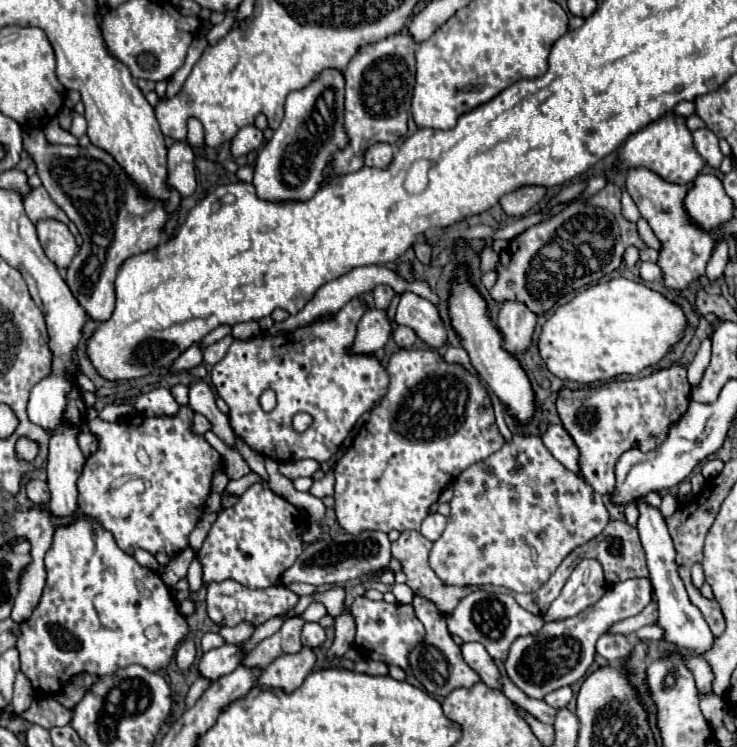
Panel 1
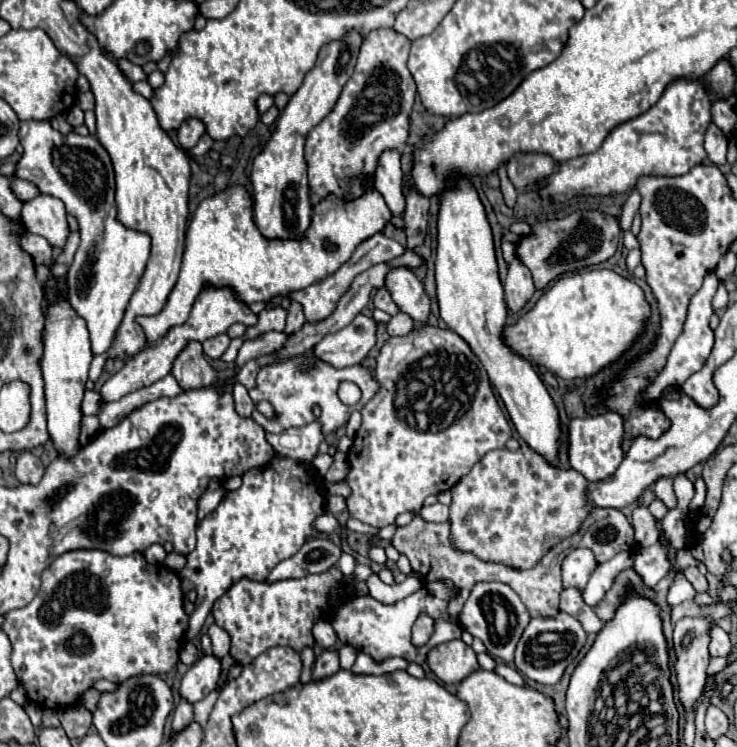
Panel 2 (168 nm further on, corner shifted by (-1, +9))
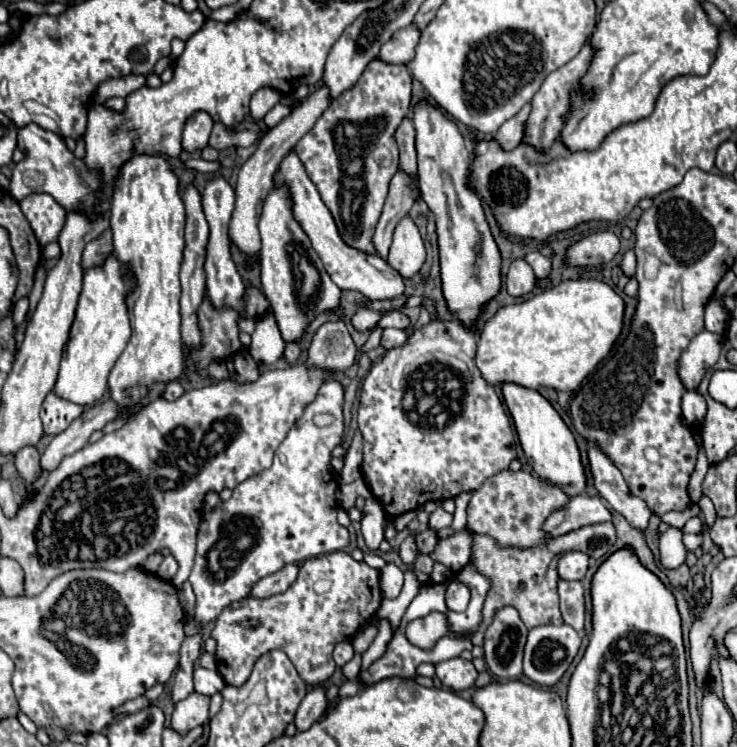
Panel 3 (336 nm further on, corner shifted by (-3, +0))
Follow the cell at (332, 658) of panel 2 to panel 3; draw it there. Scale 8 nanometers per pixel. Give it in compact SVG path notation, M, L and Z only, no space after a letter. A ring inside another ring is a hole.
M313 687L301 701L297 715L295 715L295 729L297 731L307 731L315 719L327 709L327 699L325 699L325 689L323 687Z

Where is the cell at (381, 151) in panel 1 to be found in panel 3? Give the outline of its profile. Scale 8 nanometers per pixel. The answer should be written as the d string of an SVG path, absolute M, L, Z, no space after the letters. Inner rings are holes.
M411 217L401 219L401 223L397 225L393 243L391 243L391 249L387 255L387 263L403 279L411 279L423 267L425 247L423 247L423 239Z

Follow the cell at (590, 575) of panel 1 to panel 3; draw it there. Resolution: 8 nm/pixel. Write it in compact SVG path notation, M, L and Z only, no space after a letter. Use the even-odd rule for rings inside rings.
M567 551L567 553L561 555L557 571L559 571L561 579L579 581L587 573L587 567L589 567L589 557L585 553L581 553L581 551Z

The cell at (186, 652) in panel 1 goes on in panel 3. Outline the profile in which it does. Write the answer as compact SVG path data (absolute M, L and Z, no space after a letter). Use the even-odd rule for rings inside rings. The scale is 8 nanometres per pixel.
M195 667L193 681L195 681L195 691L205 695L205 697L211 697L225 687L225 681L219 675L219 671L209 671L203 667Z

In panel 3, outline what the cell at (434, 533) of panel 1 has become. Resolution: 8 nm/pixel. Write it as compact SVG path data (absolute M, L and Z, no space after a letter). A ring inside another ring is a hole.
M437 507L437 509L431 513L429 527L431 527L433 531L441 531L441 529L449 527L451 521L453 521L453 515L449 515L449 513L445 513L441 507Z

